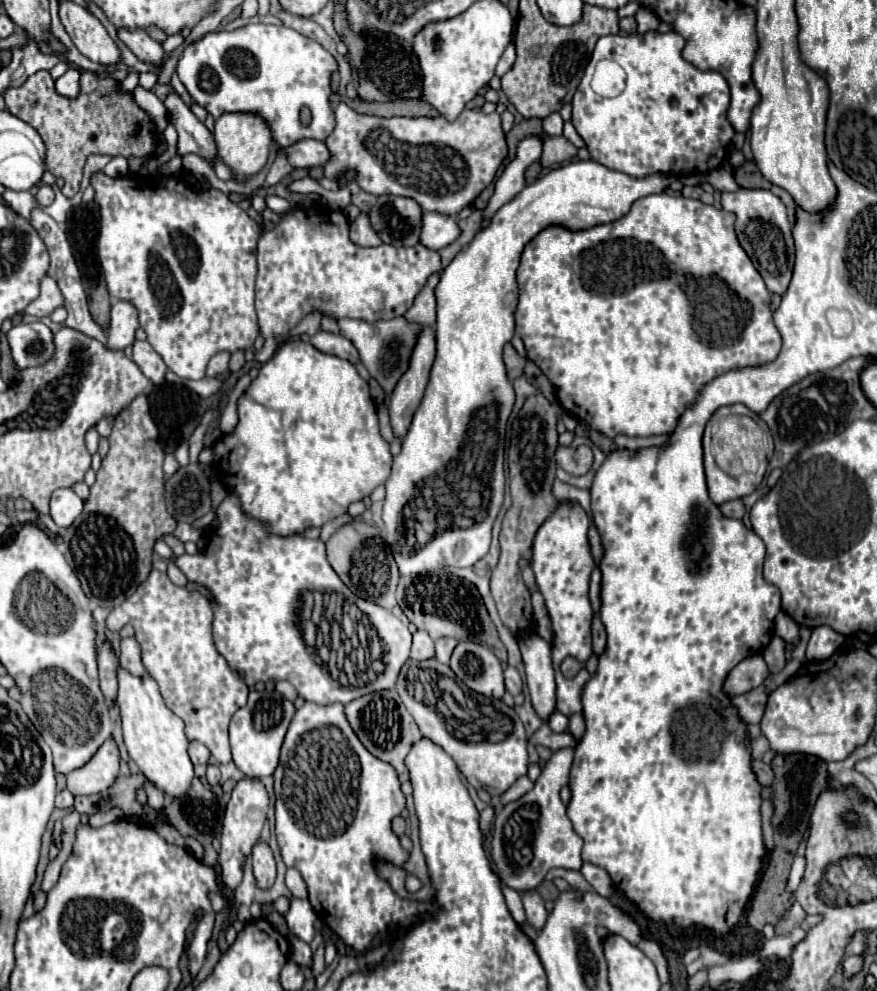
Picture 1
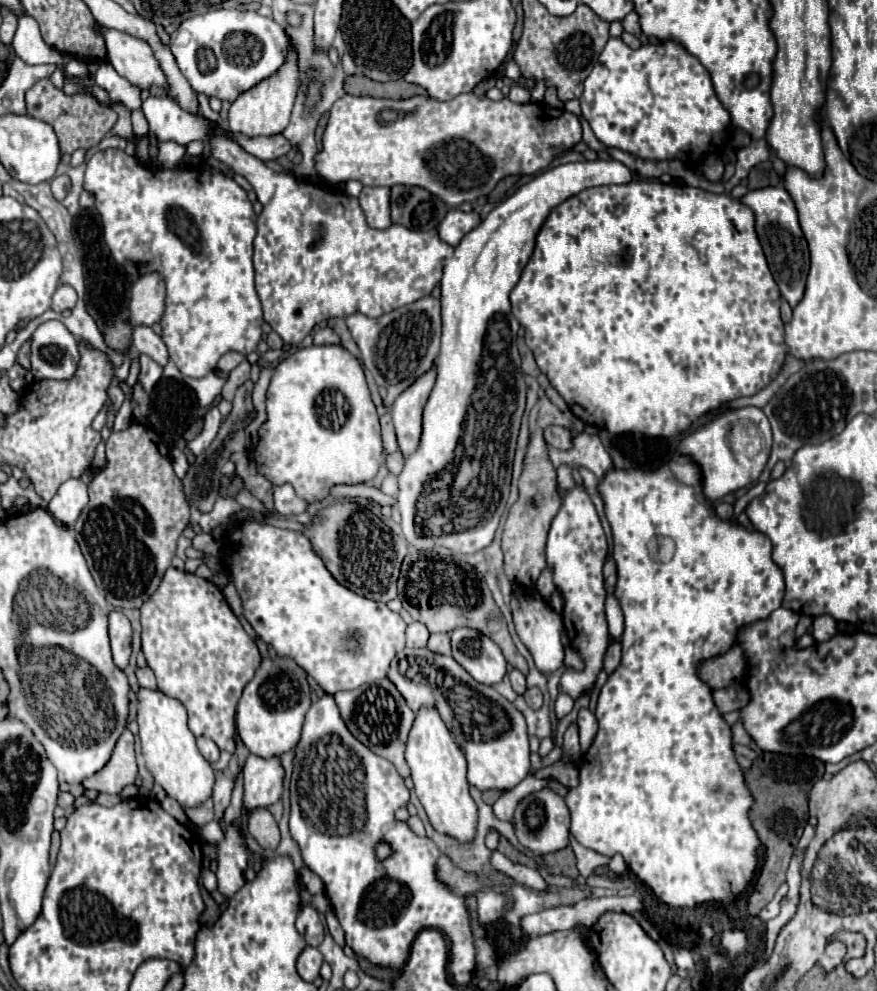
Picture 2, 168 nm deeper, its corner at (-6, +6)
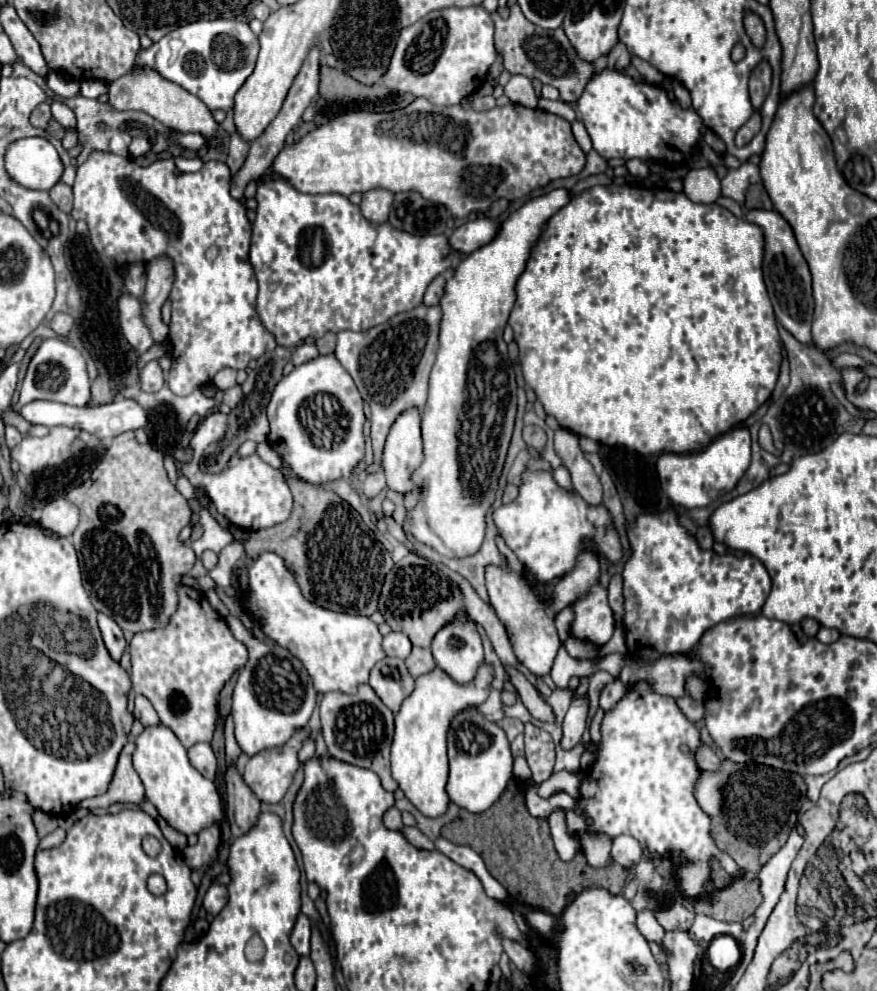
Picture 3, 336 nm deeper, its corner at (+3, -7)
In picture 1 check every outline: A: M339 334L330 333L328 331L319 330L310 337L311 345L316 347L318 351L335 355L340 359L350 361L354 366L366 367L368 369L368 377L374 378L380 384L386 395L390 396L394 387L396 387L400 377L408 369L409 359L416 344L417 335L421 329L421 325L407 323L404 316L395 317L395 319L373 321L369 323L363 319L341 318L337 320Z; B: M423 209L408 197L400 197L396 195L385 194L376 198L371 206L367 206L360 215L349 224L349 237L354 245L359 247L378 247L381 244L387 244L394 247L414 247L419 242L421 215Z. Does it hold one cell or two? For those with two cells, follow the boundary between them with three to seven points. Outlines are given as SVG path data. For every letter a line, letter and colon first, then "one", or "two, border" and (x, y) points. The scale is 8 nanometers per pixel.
A: two, border (339, 334), (343, 334), (354, 345), (360, 365)
B: two, border (365, 210), (369, 224), (381, 243)

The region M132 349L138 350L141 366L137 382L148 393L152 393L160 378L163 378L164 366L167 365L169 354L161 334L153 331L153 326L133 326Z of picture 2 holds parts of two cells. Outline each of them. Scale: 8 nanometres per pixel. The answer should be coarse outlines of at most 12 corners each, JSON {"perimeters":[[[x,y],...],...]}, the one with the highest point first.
{"perimeters":[[[133,326],[132,349],[164,368],[169,354],[153,326]],[[139,357],[137,382],[152,393],[164,368],[152,357]]]}

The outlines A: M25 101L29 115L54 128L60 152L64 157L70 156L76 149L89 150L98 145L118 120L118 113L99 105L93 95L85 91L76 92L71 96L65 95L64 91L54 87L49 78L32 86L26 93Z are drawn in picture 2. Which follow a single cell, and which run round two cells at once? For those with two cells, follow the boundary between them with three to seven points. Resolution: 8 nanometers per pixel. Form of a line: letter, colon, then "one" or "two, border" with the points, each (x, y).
A: one

